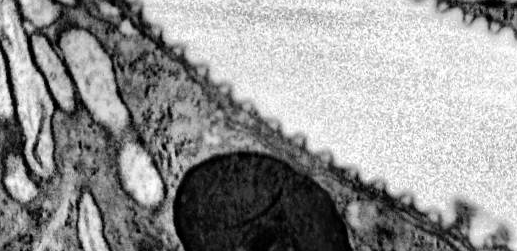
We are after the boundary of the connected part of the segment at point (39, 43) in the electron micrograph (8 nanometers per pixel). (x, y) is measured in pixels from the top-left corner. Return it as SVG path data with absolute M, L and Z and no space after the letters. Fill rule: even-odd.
M40 32L30 34L30 50L34 56L36 66L46 78L48 90L54 96L58 108L62 108L68 114L74 114L76 110L76 92L74 82L70 80L70 74L66 72L64 62L58 58L56 50L48 42L48 38Z

